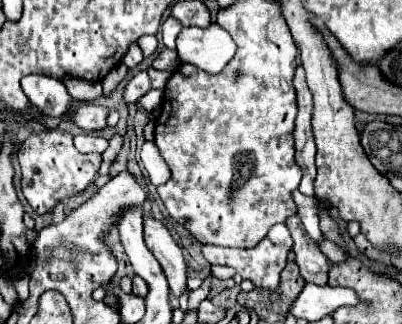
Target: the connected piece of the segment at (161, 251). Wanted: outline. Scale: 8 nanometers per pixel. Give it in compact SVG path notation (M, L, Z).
M145 216L145 244L151 250L151 254L161 264L171 292L179 298L183 292L187 292L187 264L183 258L181 248L173 240L171 232L155 218Z

